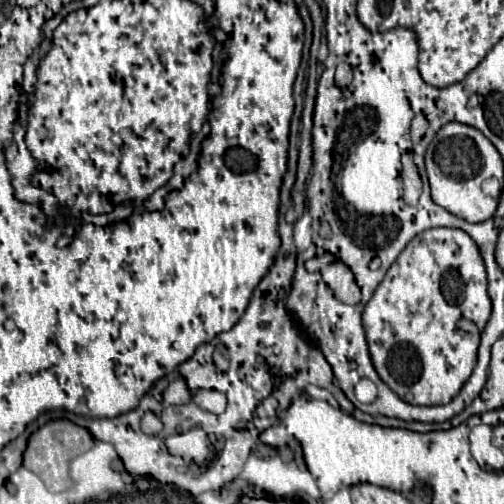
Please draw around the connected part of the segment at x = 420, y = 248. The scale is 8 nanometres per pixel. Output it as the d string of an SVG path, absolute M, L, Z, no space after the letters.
M426 229L416 235L388 269L384 281L364 307L362 325L372 363L380 379L410 405L444 405L462 389L476 365L480 333L490 317L492 303L478 245L462 229Z

